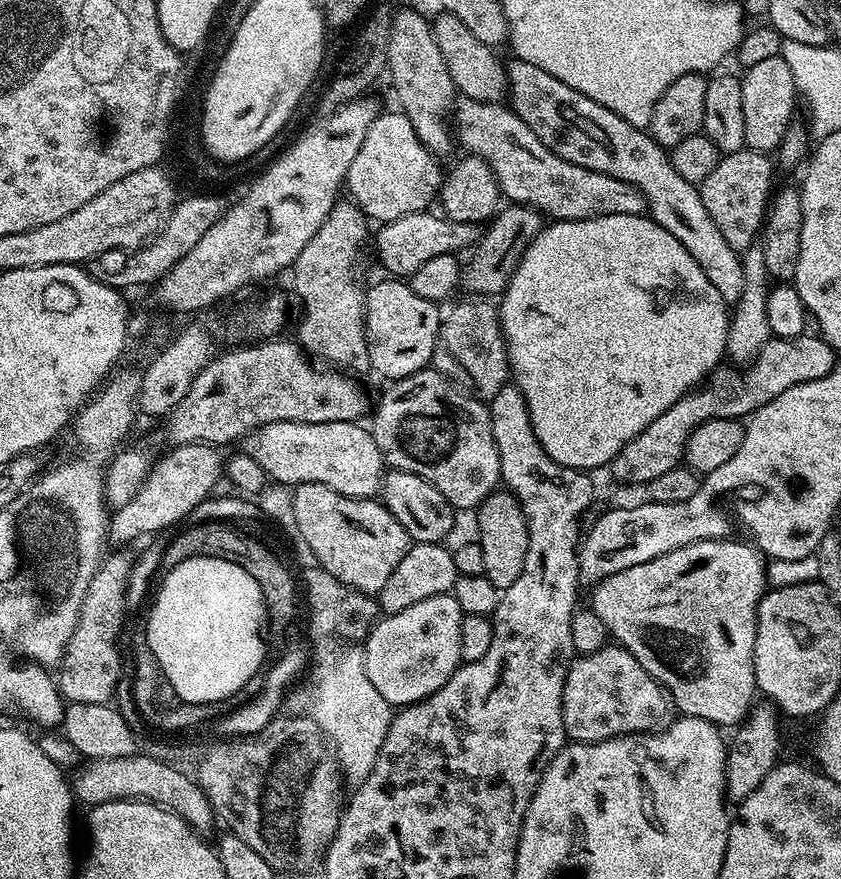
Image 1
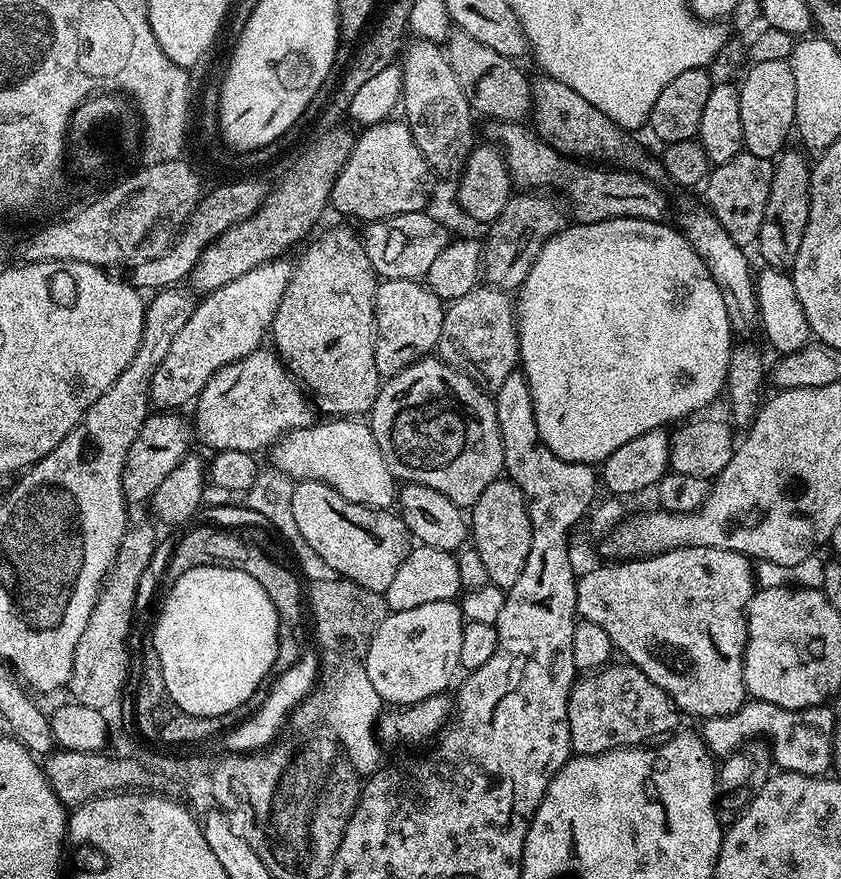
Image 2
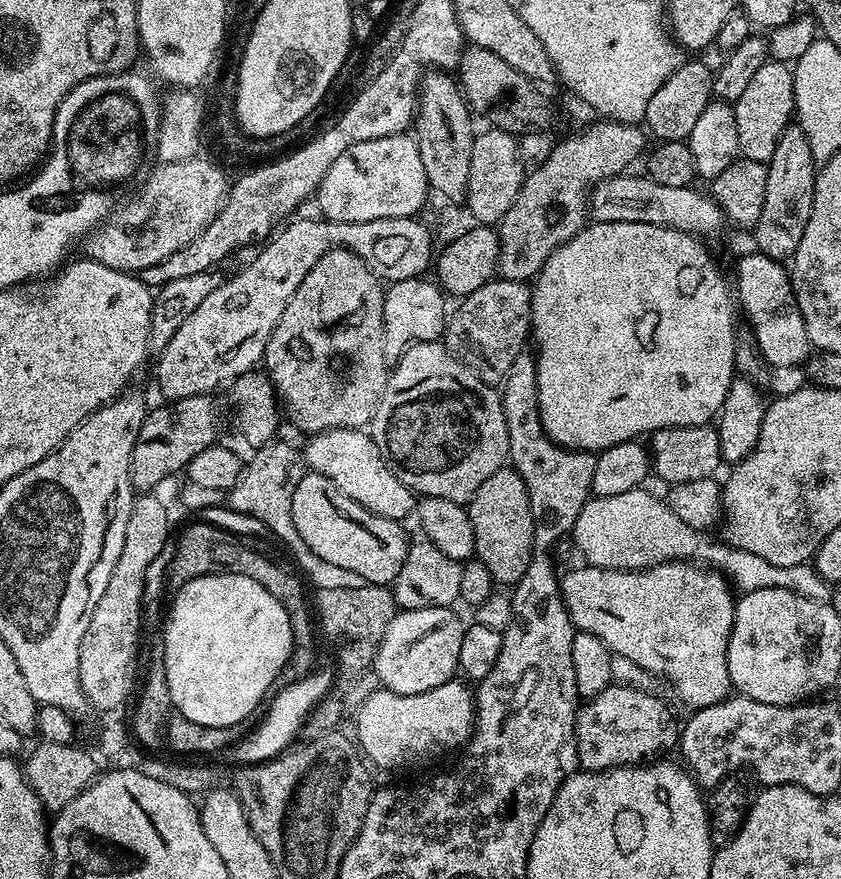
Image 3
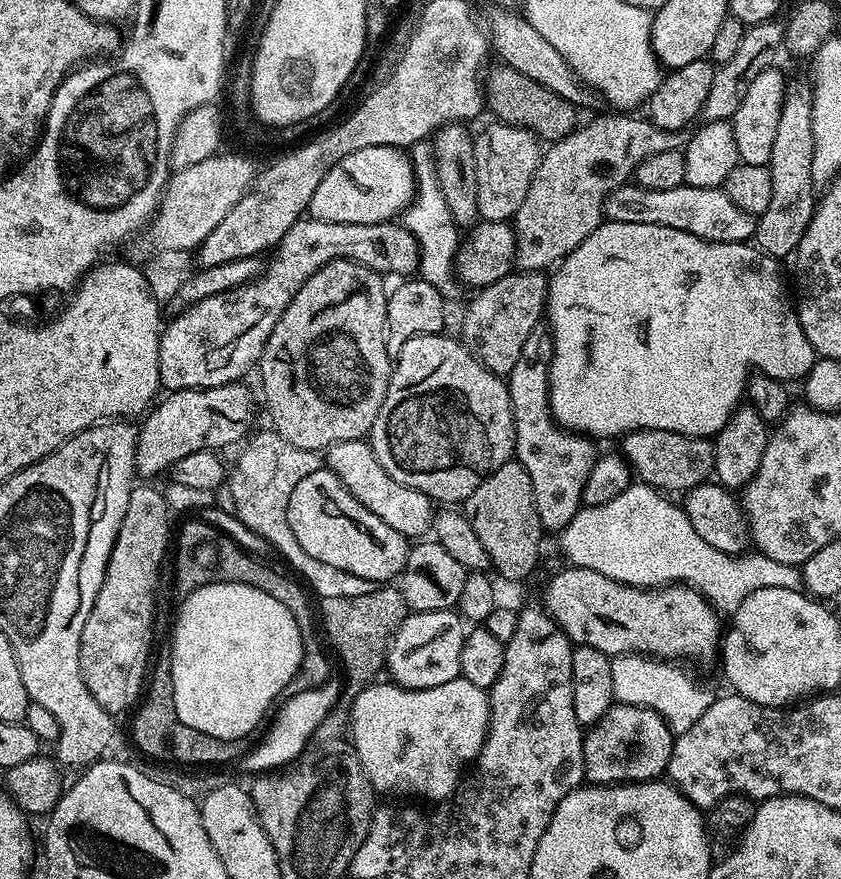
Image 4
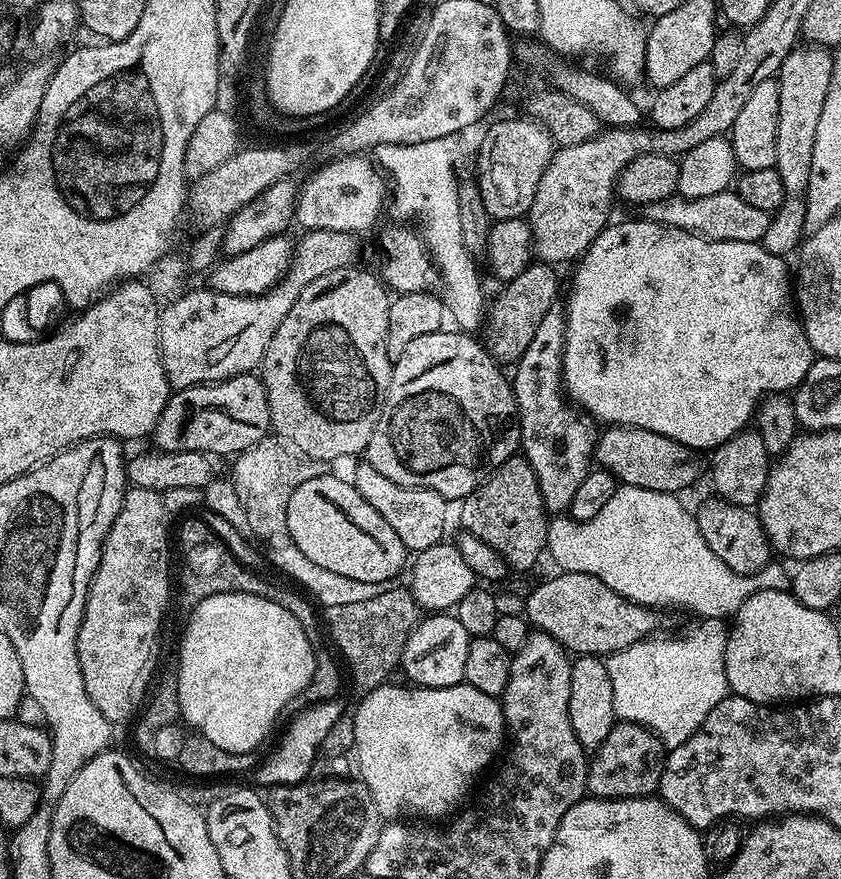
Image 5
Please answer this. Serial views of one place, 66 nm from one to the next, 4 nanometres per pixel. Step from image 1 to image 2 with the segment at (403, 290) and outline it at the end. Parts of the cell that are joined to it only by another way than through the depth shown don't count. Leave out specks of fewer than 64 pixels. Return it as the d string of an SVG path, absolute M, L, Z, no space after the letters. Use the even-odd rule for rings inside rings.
M381 279L377 283L374 362L381 377L398 375L435 349L442 334L445 307L445 301L436 297L420 280Z

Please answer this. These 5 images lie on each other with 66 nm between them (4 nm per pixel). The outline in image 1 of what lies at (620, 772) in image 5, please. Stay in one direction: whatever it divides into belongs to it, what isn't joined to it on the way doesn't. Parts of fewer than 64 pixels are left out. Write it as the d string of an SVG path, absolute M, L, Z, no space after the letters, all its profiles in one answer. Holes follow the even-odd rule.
M608 642L592 653L577 655L568 668L566 682L562 686L564 734L569 741L578 744L600 744L615 736L631 736L634 732L659 729L669 719L668 708L670 697L663 686L645 670L638 658L634 658L634 654L615 642Z

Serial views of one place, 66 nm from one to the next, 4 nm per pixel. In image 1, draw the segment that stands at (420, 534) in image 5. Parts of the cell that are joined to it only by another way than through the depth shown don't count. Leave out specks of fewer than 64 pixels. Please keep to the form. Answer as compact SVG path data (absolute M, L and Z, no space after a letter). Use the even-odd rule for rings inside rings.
M347 420L346 422L270 422L266 426L257 428L244 437L242 450L250 458L258 462L269 481L277 484L295 486L298 484L325 484L338 494L356 496L359 500L375 497L384 483L386 465L384 455L378 450L371 431L363 428L363 423Z

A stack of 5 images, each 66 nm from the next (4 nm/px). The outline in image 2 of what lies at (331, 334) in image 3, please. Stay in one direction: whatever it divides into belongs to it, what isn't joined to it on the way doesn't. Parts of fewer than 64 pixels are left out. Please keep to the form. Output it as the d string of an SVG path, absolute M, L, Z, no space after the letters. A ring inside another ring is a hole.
M332 228L329 232L324 232L304 253L300 256L300 261L295 261L292 277L286 286L286 294L282 294L282 302L278 302L278 310L274 314L274 322L270 329L270 340L273 340L275 351L281 360L286 362L286 367L293 377L299 378L306 385L309 393L317 392L336 414L368 414L371 413L376 396L382 387L382 377L376 363L374 362L374 350L376 349L376 286L378 277L374 269L370 266L368 249L365 241L360 240L348 228Z

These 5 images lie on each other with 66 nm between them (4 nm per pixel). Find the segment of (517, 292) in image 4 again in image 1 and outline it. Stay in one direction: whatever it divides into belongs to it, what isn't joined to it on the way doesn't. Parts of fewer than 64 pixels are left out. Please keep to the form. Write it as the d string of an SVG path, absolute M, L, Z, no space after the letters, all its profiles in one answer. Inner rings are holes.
M464 298L461 304L453 306L449 312L443 313L438 330L438 338L434 346L431 367L442 375L447 376L449 380L460 385L471 395L487 402L502 390L502 386L509 383L510 369L508 366L508 347L504 341L504 332L500 328L500 313L497 305L488 298Z

